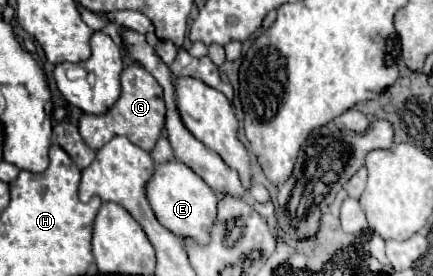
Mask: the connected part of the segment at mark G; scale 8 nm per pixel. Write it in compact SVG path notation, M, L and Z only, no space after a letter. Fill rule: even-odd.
M132 64L124 68L122 72L122 94L116 100L116 104L106 114L100 114L100 116L82 114L78 122L78 130L80 130L82 140L92 150L100 150L114 136L126 136L132 144L150 152L164 130L164 110L166 106L164 106L160 84L154 80L154 76L144 66Z

